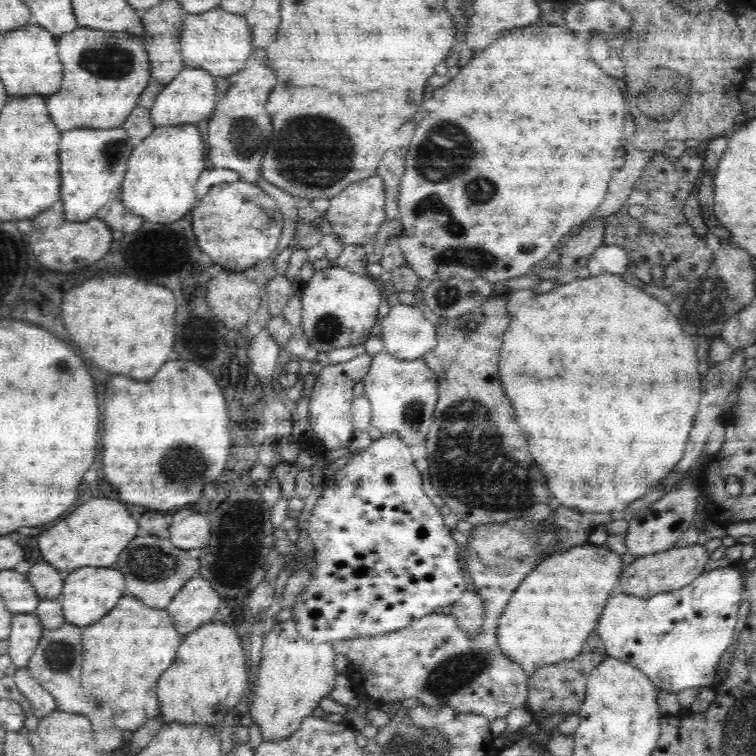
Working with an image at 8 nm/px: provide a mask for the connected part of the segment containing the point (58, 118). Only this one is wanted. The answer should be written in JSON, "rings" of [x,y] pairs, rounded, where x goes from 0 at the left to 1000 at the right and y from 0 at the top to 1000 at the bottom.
{"rings":[[[103,36],[91,44],[78,46],[77,71],[85,85],[85,106],[82,119],[77,124],[60,127],[63,148],[71,164],[79,172],[95,172],[103,167],[116,167],[127,171],[143,171],[163,167],[164,159],[175,151],[175,146],[184,142],[183,131],[197,112],[198,81],[189,54],[184,49],[169,44],[151,44],[146,41]]]}

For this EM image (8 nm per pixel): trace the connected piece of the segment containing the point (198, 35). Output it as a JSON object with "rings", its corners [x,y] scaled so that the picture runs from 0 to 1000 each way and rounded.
{"rings":[[[290,8],[265,19],[242,17],[242,38],[237,50],[243,87],[270,91],[280,101],[302,102],[325,87],[336,61],[329,32],[323,19],[299,16]]]}

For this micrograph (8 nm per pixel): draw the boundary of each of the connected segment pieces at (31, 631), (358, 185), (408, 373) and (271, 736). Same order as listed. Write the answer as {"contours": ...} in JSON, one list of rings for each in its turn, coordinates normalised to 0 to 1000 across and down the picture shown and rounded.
{"contours":[[[[44,812],[19,813],[15,824],[12,868],[22,884],[36,884],[56,845],[57,828]]],[[[497,231],[484,235],[462,243],[450,257],[437,263],[437,272],[430,280],[431,291],[455,323],[483,324],[503,306],[503,299],[511,291],[509,267],[511,255],[505,234]]],[[[503,466],[493,471],[488,491],[479,503],[481,522],[489,528],[491,563],[505,573],[529,573],[540,590],[561,585],[574,558],[579,529],[579,504],[574,491],[561,475],[529,476],[516,467]]],[[[385,816],[374,825],[364,825],[358,836],[351,837],[347,873],[341,882],[340,899],[332,902],[333,917],[331,923],[329,942],[339,959],[347,967],[352,980],[370,980],[392,970],[399,955],[409,948],[426,923],[434,921],[439,913],[448,890],[442,885],[446,872],[443,852],[439,849],[429,852],[410,851],[399,843],[393,833],[393,823]]]]}

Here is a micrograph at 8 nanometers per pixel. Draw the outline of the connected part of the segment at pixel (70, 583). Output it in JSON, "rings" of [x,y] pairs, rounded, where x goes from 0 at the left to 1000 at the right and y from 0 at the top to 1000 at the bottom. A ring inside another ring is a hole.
{"rings":[[[111,749],[106,754],[98,754],[90,765],[85,766],[83,778],[81,788],[87,824],[108,831],[130,823],[156,799],[156,794],[164,788],[164,759],[151,751]]]}

